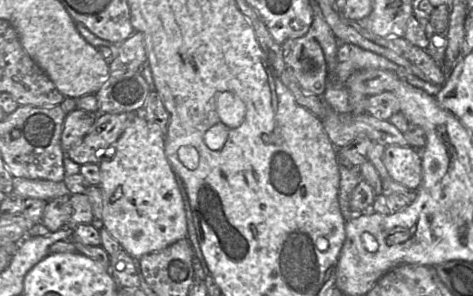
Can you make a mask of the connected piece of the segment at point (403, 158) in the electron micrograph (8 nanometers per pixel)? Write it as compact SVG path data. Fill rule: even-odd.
M386 146L383 163L390 179L406 188L418 190L422 181L420 151L409 146Z

